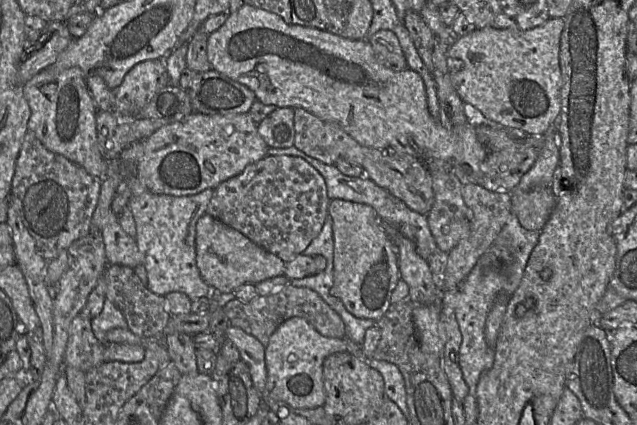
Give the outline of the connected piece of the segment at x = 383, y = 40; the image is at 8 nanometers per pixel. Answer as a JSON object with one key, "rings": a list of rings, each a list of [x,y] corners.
{"rings":[[[379,30],[368,37],[377,59],[394,71],[407,69],[407,61],[398,38],[390,30]]]}

